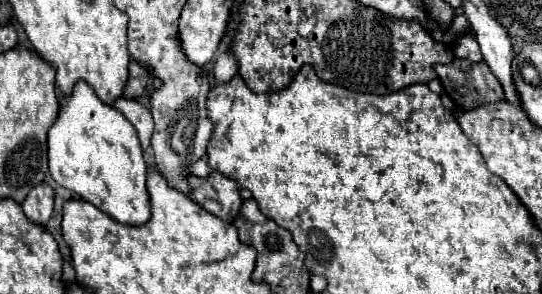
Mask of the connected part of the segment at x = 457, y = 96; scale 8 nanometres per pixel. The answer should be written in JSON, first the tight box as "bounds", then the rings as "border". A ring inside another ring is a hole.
{"bounds":[434,58,504,110],"border":[[[454,58],[454,62],[438,64],[434,70],[438,72],[446,94],[456,104],[466,104],[466,110],[472,110],[480,104],[504,100],[500,82],[484,62],[472,64],[468,60]]]}

